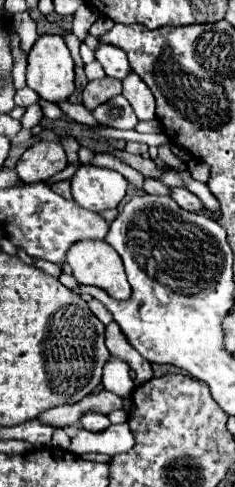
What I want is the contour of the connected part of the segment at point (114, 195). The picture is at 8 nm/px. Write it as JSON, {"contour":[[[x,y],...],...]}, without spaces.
{"contour":[[[81,165],[71,179],[73,199],[91,211],[117,209],[127,191],[127,179],[111,169]]]}

